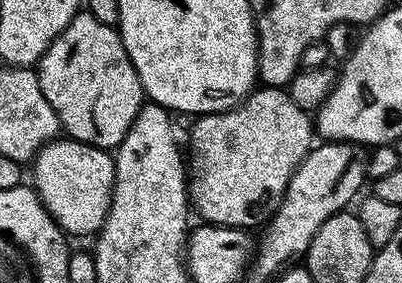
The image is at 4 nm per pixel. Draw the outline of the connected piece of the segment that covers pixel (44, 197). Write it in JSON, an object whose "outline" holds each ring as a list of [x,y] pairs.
{"outline":[[[58,136],[37,153],[31,163],[32,189],[37,191],[47,212],[57,221],[66,235],[96,235],[112,204],[114,155],[76,138]]]}

